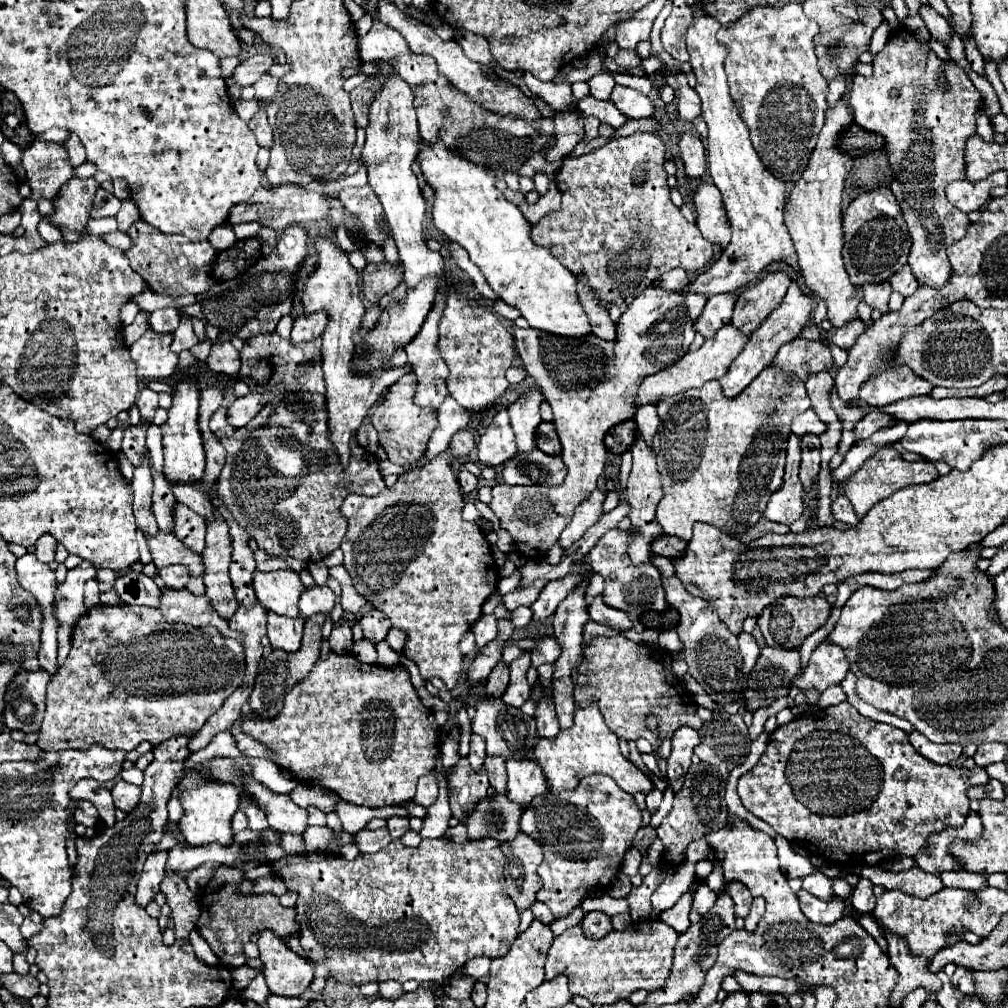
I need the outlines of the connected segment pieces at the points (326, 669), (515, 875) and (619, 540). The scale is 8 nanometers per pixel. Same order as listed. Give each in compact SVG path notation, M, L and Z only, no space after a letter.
M331 653L325 661L317 661L313 671L309 673L309 677L305 677L301 683L297 683L285 697L285 705L279 713L279 717L263 721L263 719L241 719L241 727L247 735L251 735L253 739L261 741L263 745L267 745L273 753L275 753L275 763L287 771L291 771L299 781L303 783L311 783L311 785L321 785L325 789L335 791L343 801L347 803L355 803L355 805L363 805L363 807L385 807L385 805L399 805L403 801L411 801L415 797L415 785L417 779L421 775L427 775L435 769L435 761L439 755L439 731L441 727L435 721L435 715L421 703L415 687L409 681L409 671L403 665L397 667L381 667L381 665L367 665L367 667L355 667L351 663L353 659L349 659L349 655L335 655Z
M519 833L513 841L501 843L501 851L505 853L505 881L507 893L511 895L517 911L525 911L535 905L535 895L543 881L537 875L537 865L543 859L541 845L525 833Z
M619 529L607 531L599 543L591 549L587 555L587 561L591 563L593 571L605 577L605 591L603 591L603 601L619 611L625 613L641 613L641 611L663 611L667 609L665 601L665 591L661 585L661 573L657 571L655 565L643 563L635 567L627 555L627 535L621 533Z

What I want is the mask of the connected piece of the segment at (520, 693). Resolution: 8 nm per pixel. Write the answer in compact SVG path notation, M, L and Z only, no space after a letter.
M525 653L523 657L519 657L517 661L513 661L509 665L511 669L511 681L507 685L507 691L503 693L503 703L507 703L507 707L521 707L529 695L531 695L531 687L525 679L525 673L531 665L531 653Z

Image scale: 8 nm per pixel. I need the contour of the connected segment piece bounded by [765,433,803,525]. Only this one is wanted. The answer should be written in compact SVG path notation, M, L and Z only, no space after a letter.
M791 433L787 443L787 467L783 487L771 497L765 517L775 523L795 523L803 515L803 485L799 481L799 463L801 463L801 437Z

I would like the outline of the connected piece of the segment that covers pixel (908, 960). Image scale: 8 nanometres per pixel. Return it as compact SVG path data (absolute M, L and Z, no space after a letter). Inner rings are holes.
M885 931L885 939L889 943L889 959L891 965L899 971L899 983L895 985L895 995L891 995L891 1003L899 1003L903 995L911 993L915 987L923 987L929 993L937 993L943 983L931 971L927 971L927 959L917 959L909 953L903 937L895 937Z

